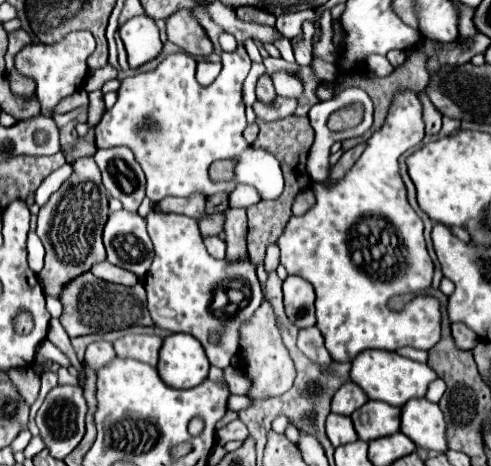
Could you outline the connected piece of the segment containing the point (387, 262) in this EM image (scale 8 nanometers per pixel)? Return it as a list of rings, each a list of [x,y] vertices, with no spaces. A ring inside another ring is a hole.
[[[398,92],[384,126],[372,134],[368,148],[352,170],[334,184],[316,182],[312,186],[316,204],[306,214],[292,216],[276,242],[280,248],[280,264],[288,274],[302,276],[314,286],[316,326],[320,328],[326,348],[336,362],[352,362],[368,348],[398,350],[402,346],[412,346],[418,350],[430,350],[440,340],[440,304],[436,298],[424,296],[426,288],[432,284],[434,266],[424,244],[422,220],[408,204],[406,186],[398,172],[398,158],[406,150],[418,146],[422,138],[424,122],[418,96],[412,92]],[[398,294],[414,294],[416,300],[412,300],[402,312],[392,312],[388,308],[388,300]]]

